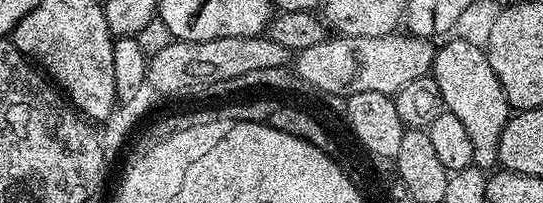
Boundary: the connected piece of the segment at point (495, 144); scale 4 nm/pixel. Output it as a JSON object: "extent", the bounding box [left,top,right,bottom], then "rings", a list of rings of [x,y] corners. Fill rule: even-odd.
{"extent":[433,41,513,171],"rings":[[[471,41],[440,44],[435,55],[433,76],[437,87],[441,87],[446,112],[457,115],[465,131],[469,131],[469,139],[473,139],[473,164],[484,171],[494,170],[499,159],[501,131],[505,131],[505,123],[513,110],[486,52]]]}

